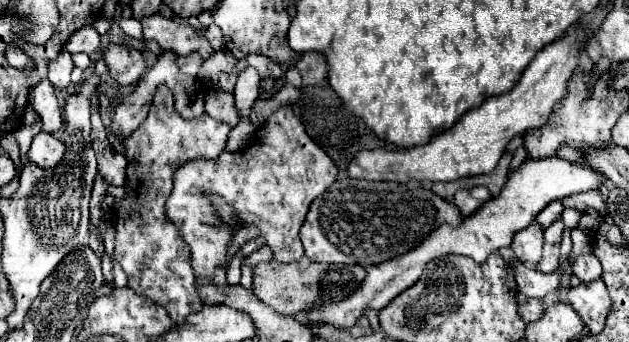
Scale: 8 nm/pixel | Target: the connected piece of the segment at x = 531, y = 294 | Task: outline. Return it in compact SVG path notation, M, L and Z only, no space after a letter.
M523 263L515 267L515 279L519 285L519 293L523 293L529 299L543 299L549 291L555 291L559 287L559 281L563 277L563 267L559 267L561 273L553 271L549 275L543 275L539 271L527 269Z

